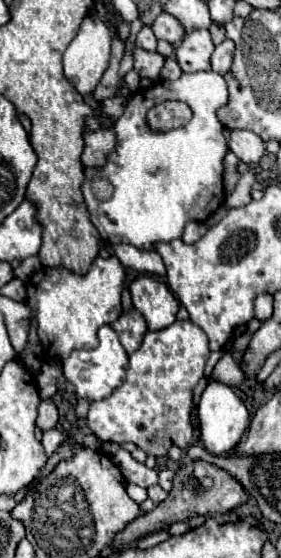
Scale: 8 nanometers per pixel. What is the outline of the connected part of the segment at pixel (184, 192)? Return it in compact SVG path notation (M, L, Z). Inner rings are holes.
M196 71L190 73L190 79L178 79L178 81L160 81L148 89L146 95L130 97L126 103L124 115L114 123L116 133L116 147L106 155L106 163L102 167L86 167L84 169L84 183L82 193L84 201L88 205L90 219L104 241L110 245L116 243L130 243L138 249L152 249L152 243L156 241L172 241L182 237L184 225L188 221L206 221L222 203L224 203L224 187L222 187L222 159L226 155L226 141L224 141L224 127L216 117L216 109L226 103L228 91L226 81L214 73L214 71ZM164 101L184 101L190 105L194 117L184 127L156 133L150 129L146 121L146 113L152 109L152 103L164 103ZM94 175L106 177L114 185L114 195L108 201L98 201L90 191L90 181Z

